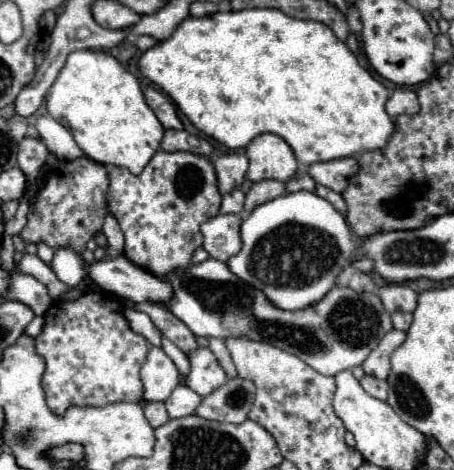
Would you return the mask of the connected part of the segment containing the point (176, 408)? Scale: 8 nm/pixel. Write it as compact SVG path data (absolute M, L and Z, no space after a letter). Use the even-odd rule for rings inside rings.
M179 384L173 390L173 394L165 400L165 408L171 418L183 418L195 414L197 404L201 404L201 396L197 396L197 392L193 392L185 384Z

